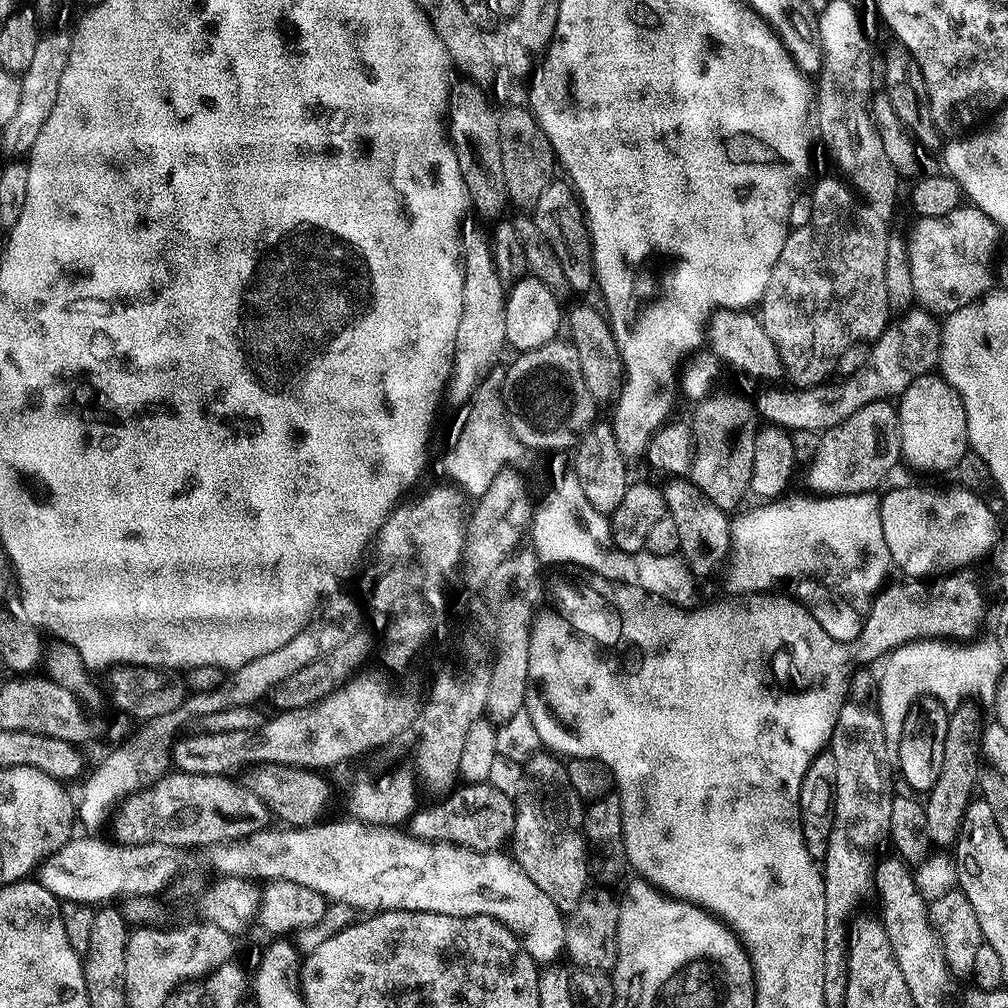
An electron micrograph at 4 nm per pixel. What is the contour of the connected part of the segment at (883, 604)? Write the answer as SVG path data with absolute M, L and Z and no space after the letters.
M953 570L939 578L908 578L903 582L905 584L889 583L871 599L867 609L869 612L865 613L858 638L850 642L850 651L855 663L862 666L873 665L872 662L881 661L896 648L914 643L916 640L968 642L981 635L980 627L984 624L984 615L987 614L988 608L984 605L984 592L980 589L980 580L972 570Z

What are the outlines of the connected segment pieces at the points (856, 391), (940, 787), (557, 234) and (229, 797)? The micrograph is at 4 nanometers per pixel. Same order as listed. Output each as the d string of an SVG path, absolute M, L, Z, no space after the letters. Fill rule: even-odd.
M920 306L901 311L891 321L884 333L871 341L868 357L853 376L843 381L844 385L833 396L823 396L816 388L782 392L776 386L768 386L765 392L756 396L756 412L768 426L787 430L789 433L812 431L823 434L829 428L836 428L850 414L862 410L870 402L891 401L914 382L914 378L929 375L940 363L941 321L933 313Z
M963 706L953 711L948 718L948 729L946 730L946 747L942 754L942 774L938 778L938 782L934 782L931 795L933 797L940 796L940 836L938 832L938 844L944 848L951 849L955 845L960 827L962 826L962 818L966 814L968 804L974 799L974 793L978 788L980 778L980 769L982 767L982 758L980 751L980 733L982 731L982 719L980 720L981 709L976 706Z
M553 178L542 190L538 202L531 209L530 217L537 224L546 242L550 244L565 275L564 284L576 292L584 292L594 284L592 275L592 239L588 237L588 226L582 215L579 199L564 178Z
M177 770L170 771L169 776L164 776L156 785L145 786L140 789L139 792L133 793L124 801L123 804L117 807L114 813L114 824L116 820L116 836L115 839L121 844L144 844L144 843L165 843L166 846L178 847L180 849L192 850L199 844L208 844L207 846L225 845L233 840L241 840L246 838L250 834L255 832L261 832L263 828L269 827L273 823L274 817L268 808L262 802L262 798L258 798L258 794L254 794L247 788L243 783L235 784L235 779L229 778L228 776L203 776L198 773L186 773Z

